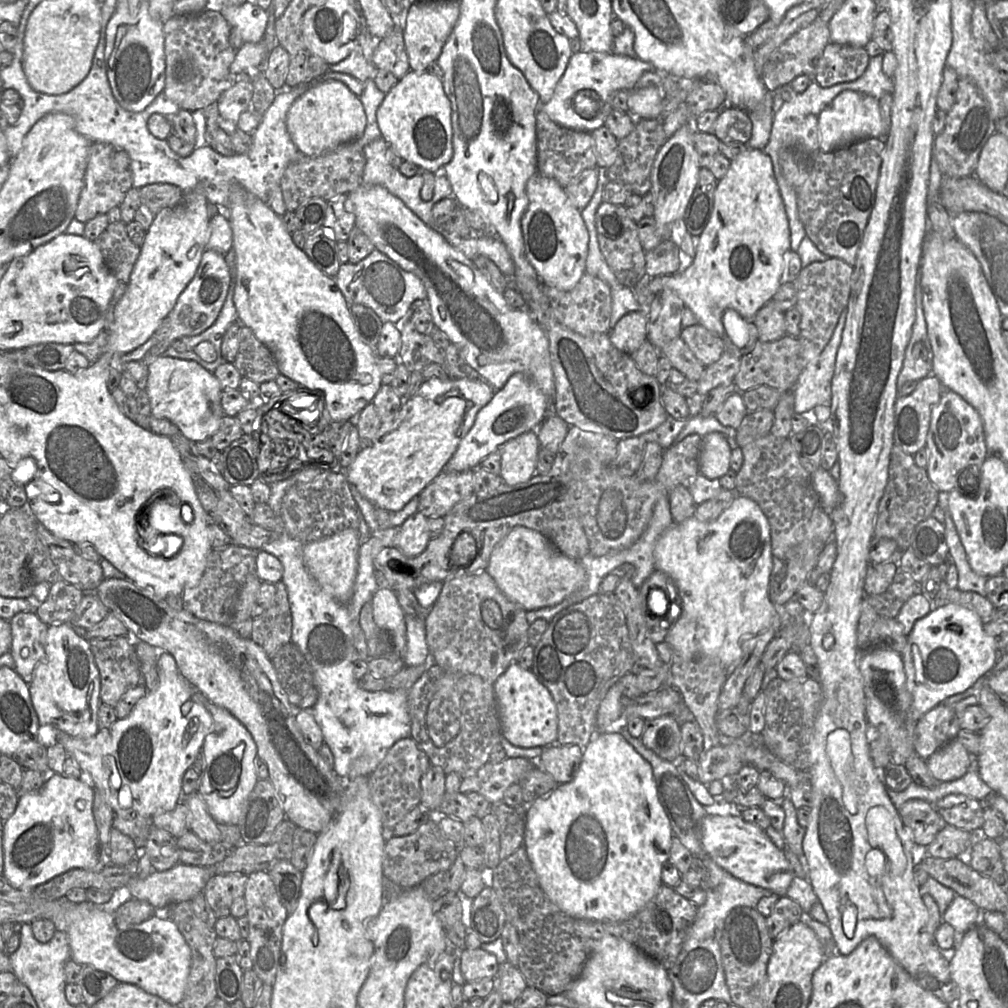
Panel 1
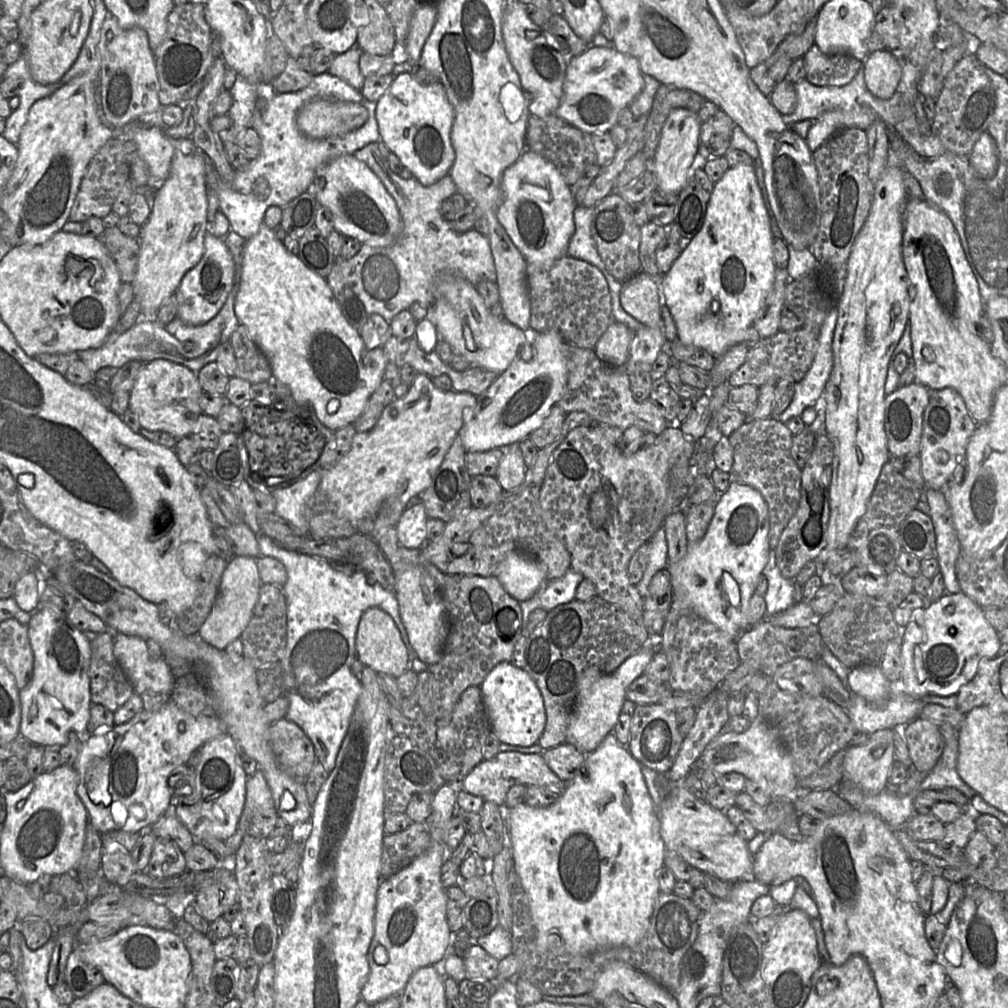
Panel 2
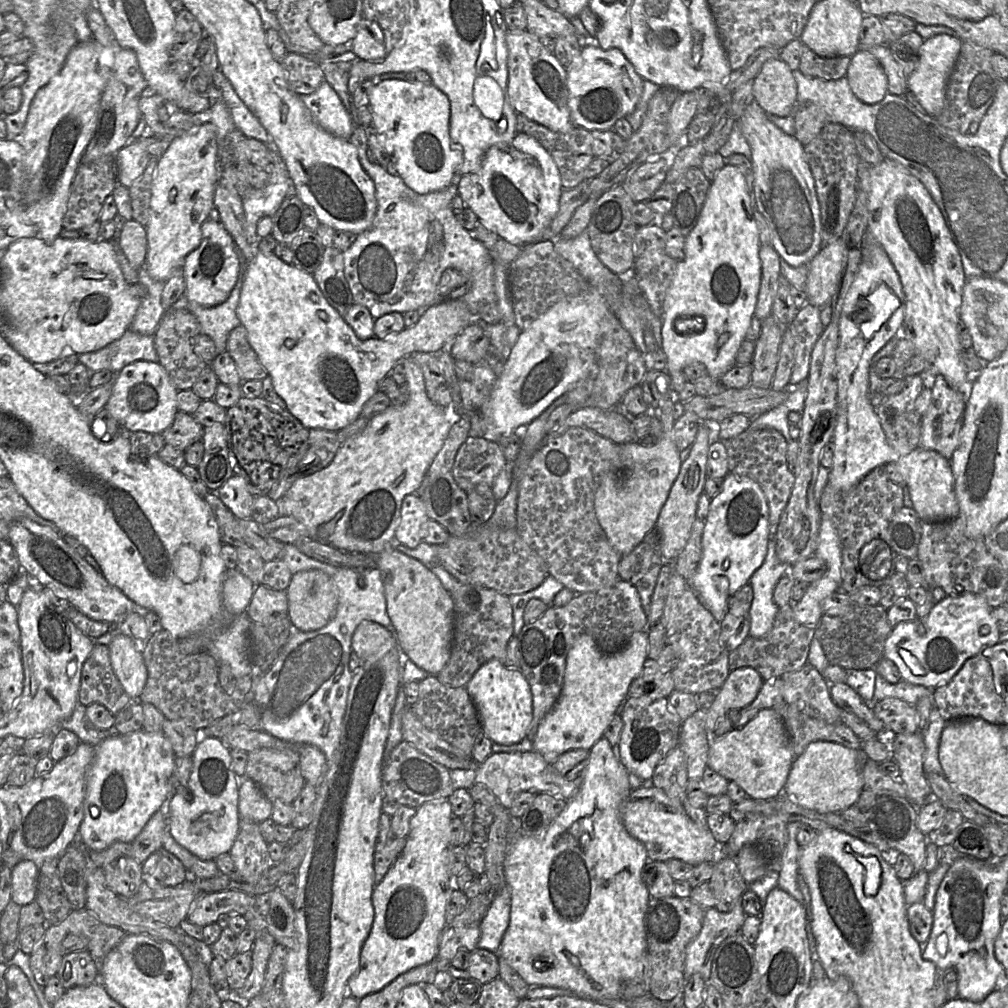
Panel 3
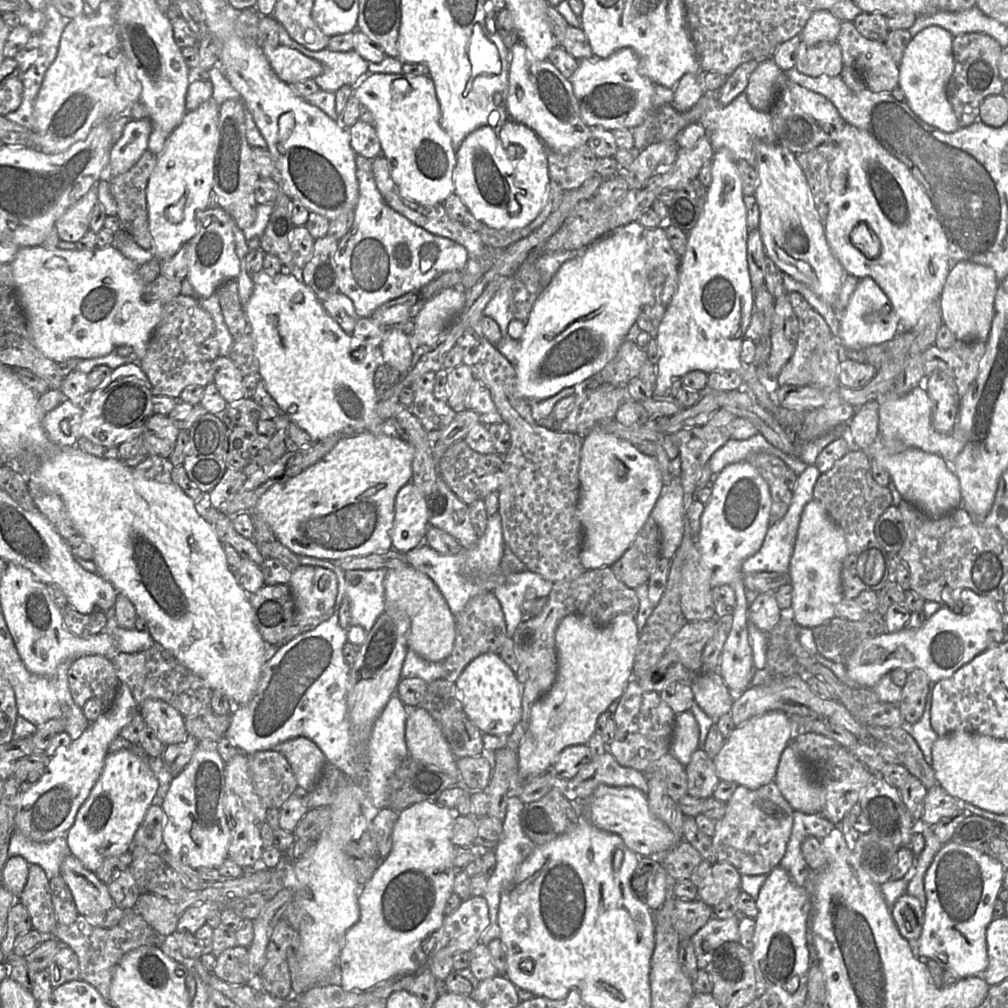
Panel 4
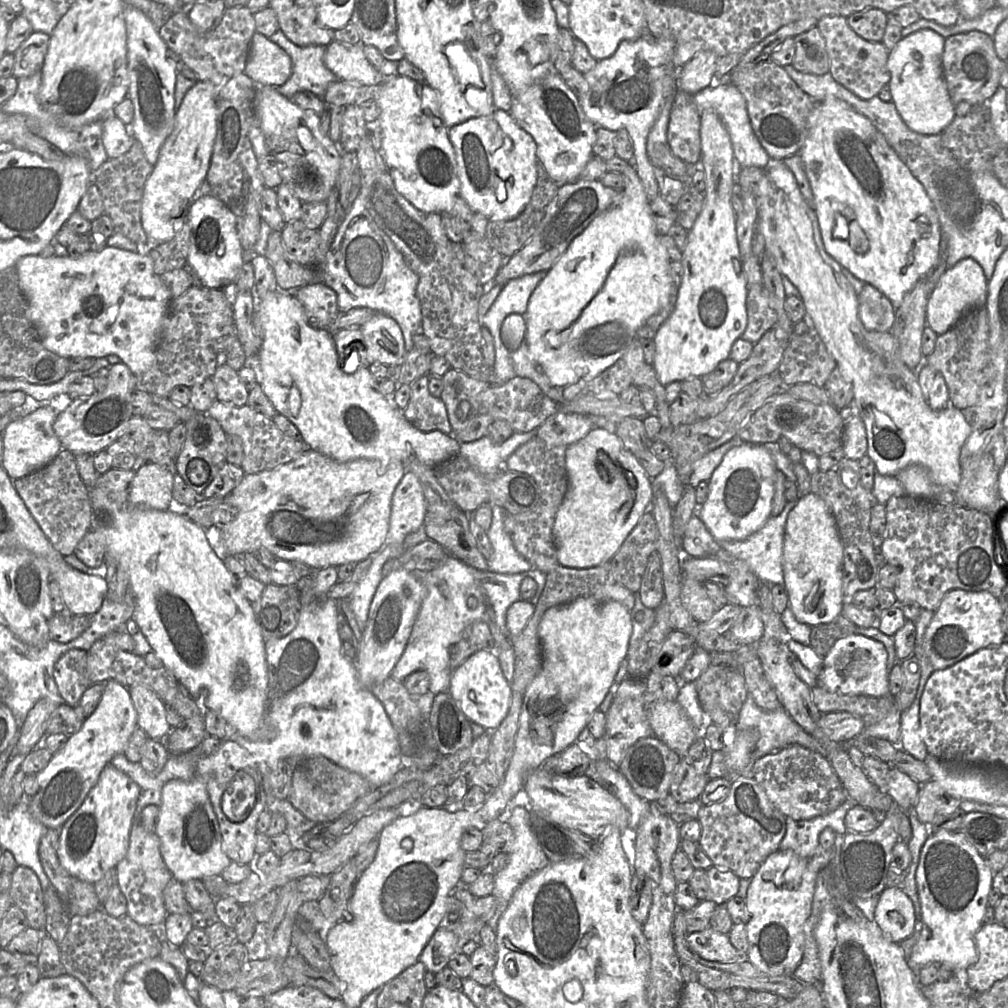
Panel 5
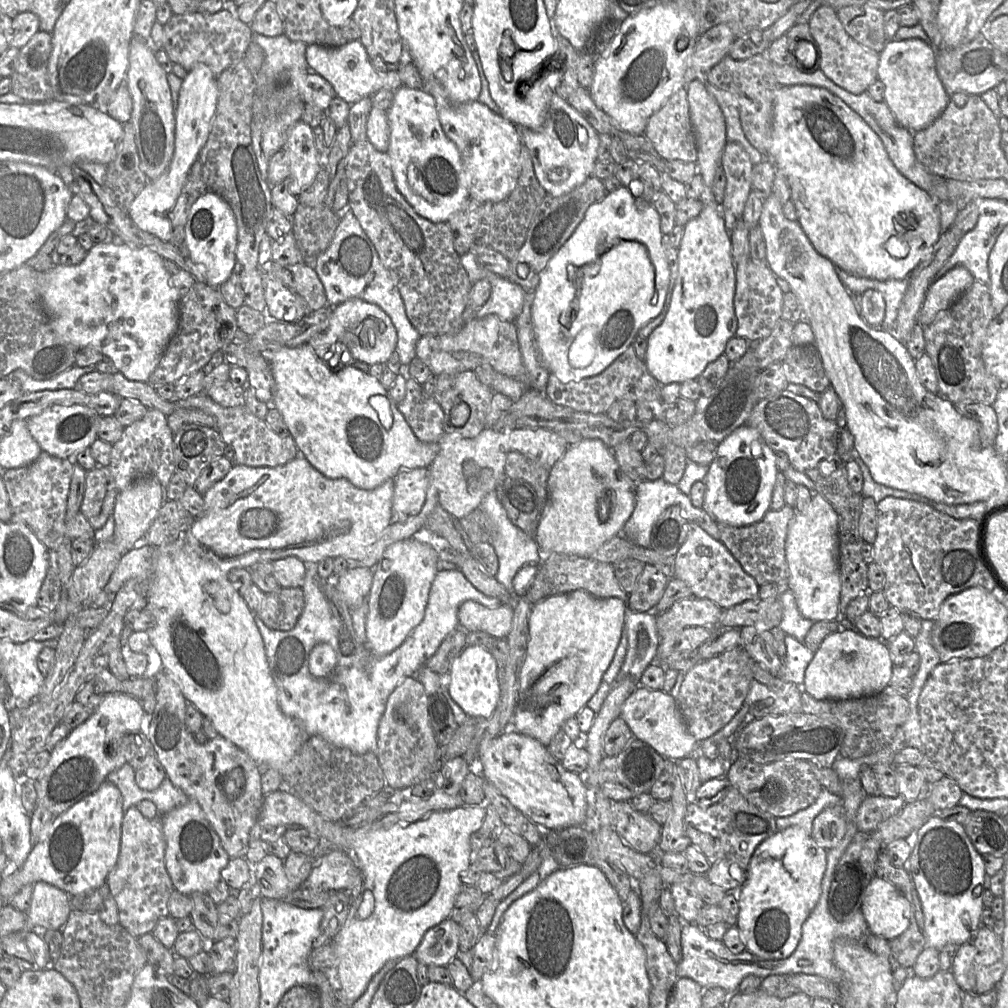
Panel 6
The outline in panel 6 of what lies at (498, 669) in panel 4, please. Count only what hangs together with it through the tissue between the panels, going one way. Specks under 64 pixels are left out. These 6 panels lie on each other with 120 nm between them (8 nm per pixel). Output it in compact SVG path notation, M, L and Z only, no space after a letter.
M479 645L466 646L452 661L448 692L469 717L488 718L496 710L501 698L498 669L491 651Z

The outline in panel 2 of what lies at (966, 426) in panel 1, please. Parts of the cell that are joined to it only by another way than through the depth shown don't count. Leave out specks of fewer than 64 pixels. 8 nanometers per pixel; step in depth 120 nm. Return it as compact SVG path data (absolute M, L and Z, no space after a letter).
M950 387L930 390L933 395L924 411L921 439L921 470L925 489L943 490L958 465L965 465L967 444L978 424L971 417L963 398Z

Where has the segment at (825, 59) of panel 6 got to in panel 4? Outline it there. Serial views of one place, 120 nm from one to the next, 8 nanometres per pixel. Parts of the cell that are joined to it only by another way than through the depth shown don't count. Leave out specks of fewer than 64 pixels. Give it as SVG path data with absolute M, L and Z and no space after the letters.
M842 21L836 39L842 51L843 65L853 67L872 92L891 92L899 84L899 65L895 62L884 42L870 40L861 35L852 21Z

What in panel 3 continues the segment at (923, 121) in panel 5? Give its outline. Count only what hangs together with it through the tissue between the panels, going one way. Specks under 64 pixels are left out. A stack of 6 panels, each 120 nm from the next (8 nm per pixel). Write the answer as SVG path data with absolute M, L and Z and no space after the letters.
M937 34L924 41L920 48L919 63L907 78L908 91L919 101L921 109L937 117L944 108L948 79L954 69L962 45L962 39L948 34Z

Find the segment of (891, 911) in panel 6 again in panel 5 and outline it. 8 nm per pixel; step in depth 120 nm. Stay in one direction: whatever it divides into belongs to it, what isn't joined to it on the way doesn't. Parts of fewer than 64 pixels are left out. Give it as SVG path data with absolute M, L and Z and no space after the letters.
M886 887L878 895L874 921L896 943L910 937L918 924L912 900L899 887Z

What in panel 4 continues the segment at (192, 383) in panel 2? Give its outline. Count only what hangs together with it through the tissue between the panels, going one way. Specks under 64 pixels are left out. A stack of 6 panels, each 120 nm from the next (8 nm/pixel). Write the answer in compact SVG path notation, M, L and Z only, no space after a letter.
M139 362L118 366L95 390L86 393L79 437L110 448L118 447L124 441L141 435L146 422L154 415L152 397L152 385Z

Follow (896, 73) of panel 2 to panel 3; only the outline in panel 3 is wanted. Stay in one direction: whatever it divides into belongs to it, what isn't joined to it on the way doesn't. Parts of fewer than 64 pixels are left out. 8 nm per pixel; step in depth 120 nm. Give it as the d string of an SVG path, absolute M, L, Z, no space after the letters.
M859 49L850 60L845 76L855 96L866 104L876 104L888 93L886 73L870 52Z

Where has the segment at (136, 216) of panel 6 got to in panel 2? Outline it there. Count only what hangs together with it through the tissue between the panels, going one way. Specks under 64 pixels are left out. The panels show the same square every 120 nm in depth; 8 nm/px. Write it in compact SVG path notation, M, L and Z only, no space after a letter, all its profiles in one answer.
M176 149L170 174L155 192L151 214L139 238L139 257L131 284L133 299L140 304L141 320L157 321L162 303L176 293L184 275L201 260L206 233L206 159L202 152L184 154Z

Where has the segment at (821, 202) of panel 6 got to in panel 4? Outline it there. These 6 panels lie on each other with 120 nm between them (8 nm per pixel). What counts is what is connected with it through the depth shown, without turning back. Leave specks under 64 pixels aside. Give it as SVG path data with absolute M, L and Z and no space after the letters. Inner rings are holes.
M851 124L832 141L837 143L837 156L829 169L829 213L824 222L825 236L834 257L846 274L858 279L872 278L892 302L901 320L901 328L911 330L934 301L939 301L950 272L948 241L936 210L924 187L911 170L889 154L868 132ZM859 224L867 224L880 242L878 255L865 256L852 242L851 233Z

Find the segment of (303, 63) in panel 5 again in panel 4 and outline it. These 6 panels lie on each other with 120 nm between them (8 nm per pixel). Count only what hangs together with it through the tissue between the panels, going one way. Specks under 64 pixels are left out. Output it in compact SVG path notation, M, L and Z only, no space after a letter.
M280 23L278 32L280 45L293 48L322 63L323 72L314 79L322 90L336 92L344 85L354 87L367 73L370 63L356 51L336 52L328 48L311 51L295 42Z

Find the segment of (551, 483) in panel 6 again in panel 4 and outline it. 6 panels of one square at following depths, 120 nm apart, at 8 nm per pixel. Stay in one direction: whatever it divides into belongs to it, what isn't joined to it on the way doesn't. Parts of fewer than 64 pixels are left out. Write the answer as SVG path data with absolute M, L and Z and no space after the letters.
M599 428L583 435L578 516L584 528L581 563L586 570L611 567L629 549L660 497L664 484L654 458Z

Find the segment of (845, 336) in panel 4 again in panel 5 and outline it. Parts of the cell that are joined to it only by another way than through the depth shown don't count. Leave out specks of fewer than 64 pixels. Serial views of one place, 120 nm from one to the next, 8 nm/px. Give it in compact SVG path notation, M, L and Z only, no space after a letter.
M865 283L858 295L859 317L869 331L890 332L895 322L896 308L890 299L873 285Z

